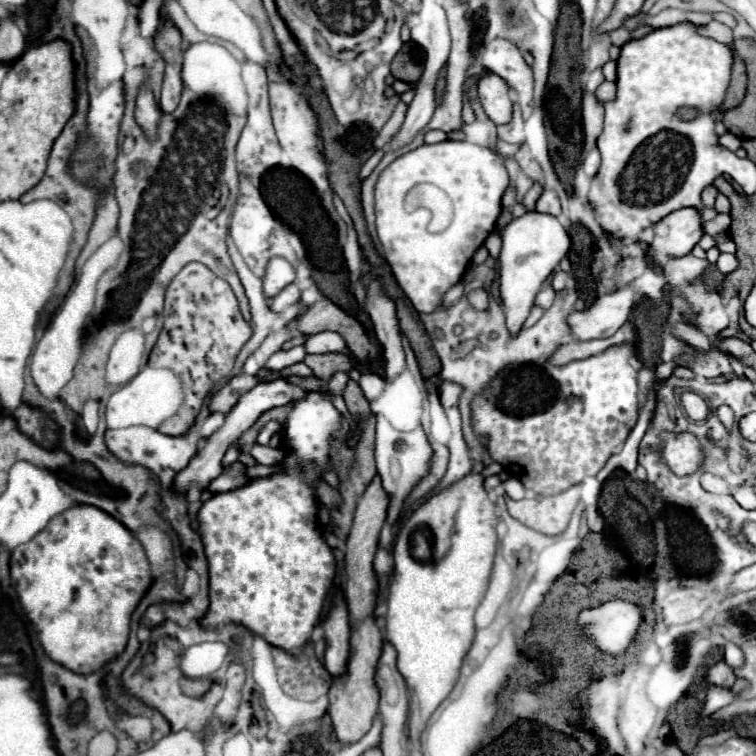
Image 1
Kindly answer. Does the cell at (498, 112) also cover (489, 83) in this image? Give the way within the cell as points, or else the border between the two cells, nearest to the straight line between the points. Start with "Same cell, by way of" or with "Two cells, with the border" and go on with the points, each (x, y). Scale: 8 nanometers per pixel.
Same cell, by way of (491, 98)

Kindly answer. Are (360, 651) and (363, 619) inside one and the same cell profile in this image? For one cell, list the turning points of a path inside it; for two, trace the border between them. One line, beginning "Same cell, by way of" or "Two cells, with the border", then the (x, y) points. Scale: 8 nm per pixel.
Same cell, by way of (366, 635)

